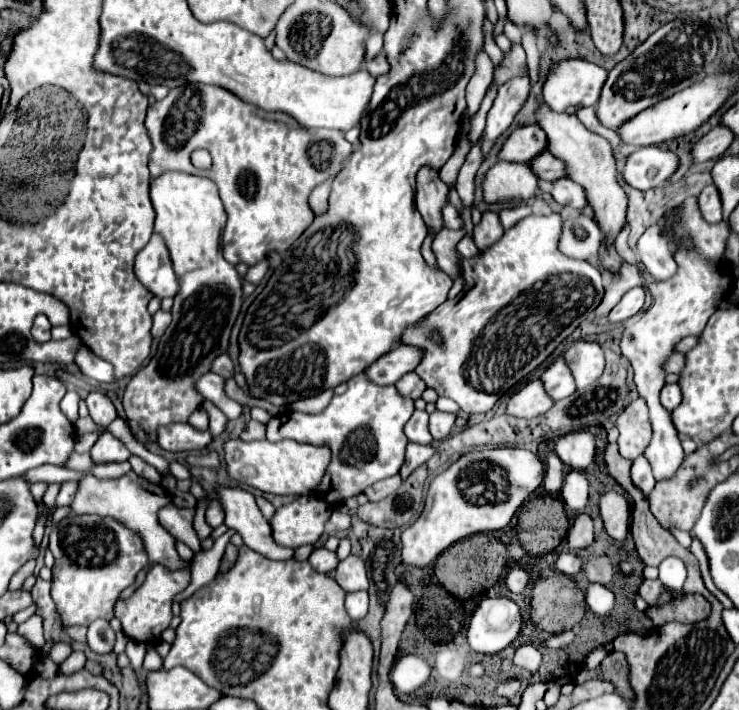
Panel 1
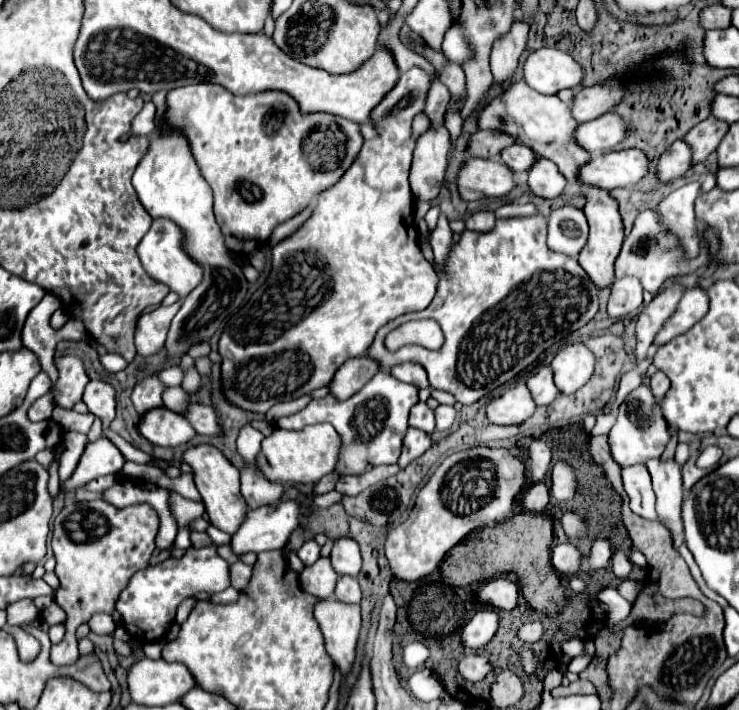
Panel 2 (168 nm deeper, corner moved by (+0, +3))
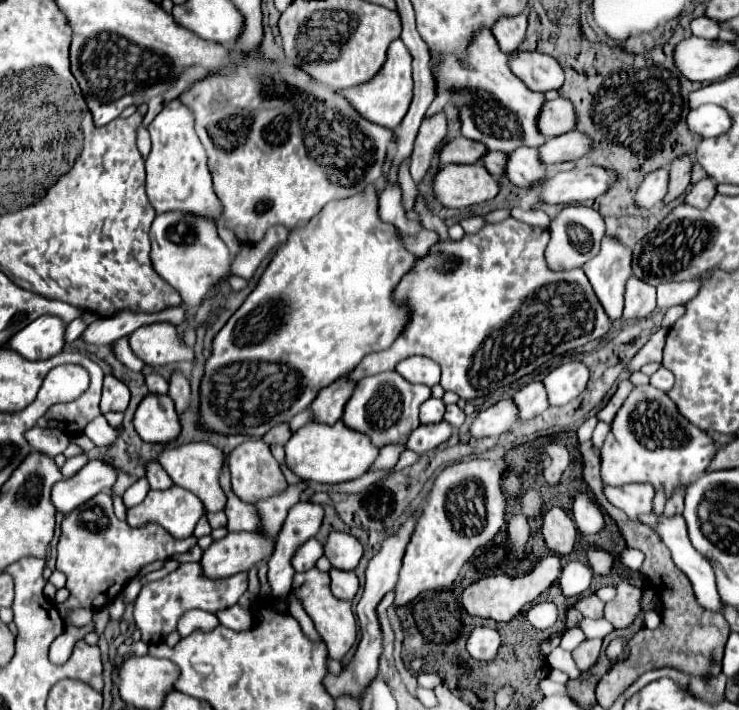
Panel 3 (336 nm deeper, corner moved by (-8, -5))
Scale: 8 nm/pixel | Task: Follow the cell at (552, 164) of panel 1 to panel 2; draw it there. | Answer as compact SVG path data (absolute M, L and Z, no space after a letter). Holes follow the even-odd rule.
M511 144L501 152L501 162L507 168L511 168L513 172L527 172L527 166L531 166L531 162L535 162L535 154L527 146Z

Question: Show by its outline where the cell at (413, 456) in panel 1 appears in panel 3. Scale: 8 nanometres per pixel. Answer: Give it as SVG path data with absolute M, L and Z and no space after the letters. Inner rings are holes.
M443 420L439 424L427 424L427 426L419 426L417 430L411 432L409 440L407 440L407 450L423 456L429 450L435 450L439 444L443 444L449 436L451 436L453 428Z

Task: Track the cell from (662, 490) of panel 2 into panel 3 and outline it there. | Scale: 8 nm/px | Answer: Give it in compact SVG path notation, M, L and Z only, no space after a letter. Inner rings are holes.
M659 514L659 524L655 530L659 532L663 542L671 550L675 566L683 570L687 578L691 580L699 604L707 610L721 612L723 602L715 588L715 574L709 562L691 546L689 536L687 536L685 518L681 514L675 514L675 516Z

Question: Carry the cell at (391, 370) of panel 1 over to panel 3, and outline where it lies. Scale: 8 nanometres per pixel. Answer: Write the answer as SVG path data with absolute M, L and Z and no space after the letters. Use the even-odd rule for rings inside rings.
M347 376L335 380L331 386L323 388L311 404L311 410L317 418L317 422L335 424L337 420L341 420L345 404L349 402L353 390L355 390L355 382L349 380Z

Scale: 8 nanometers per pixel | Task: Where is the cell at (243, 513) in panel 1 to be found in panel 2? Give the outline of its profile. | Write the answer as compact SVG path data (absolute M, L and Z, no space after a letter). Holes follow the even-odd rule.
M197 444L183 452L183 462L187 462L193 468L193 480L195 486L203 498L203 504L209 514L209 522L227 532L233 534L239 528L239 522L243 522L243 514L247 514L247 504L243 502L243 496L239 494L239 470L223 456L223 452L211 444Z

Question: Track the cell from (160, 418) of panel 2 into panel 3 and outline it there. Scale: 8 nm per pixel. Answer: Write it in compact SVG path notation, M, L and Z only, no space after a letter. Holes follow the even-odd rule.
M147 394L133 418L137 434L149 444L169 444L181 434L181 422L169 396Z

